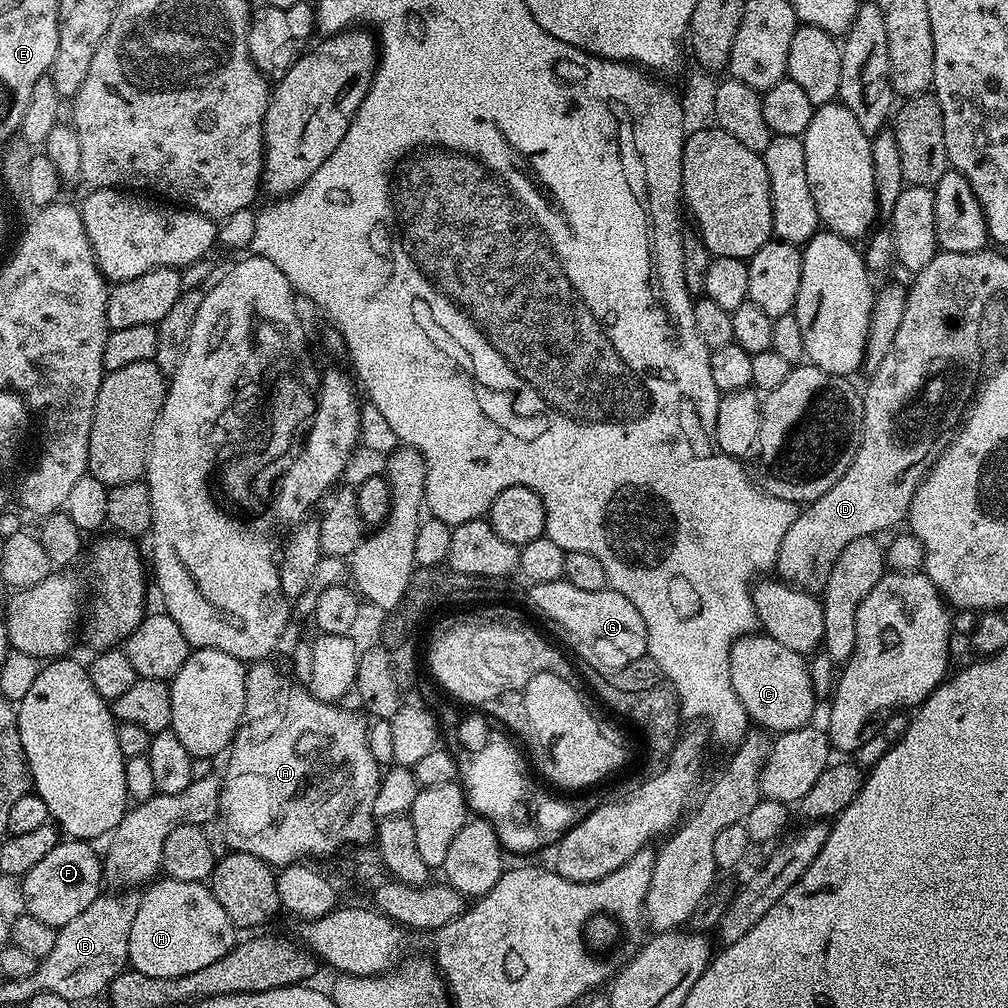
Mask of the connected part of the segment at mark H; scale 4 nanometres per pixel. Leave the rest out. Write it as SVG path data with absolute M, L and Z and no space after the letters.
M167 878L157 879L155 882L149 883L143 889L140 905L138 906L138 914L134 914L134 926L130 926L130 946L128 947L128 963L131 971L141 972L150 978L178 978L182 974L194 974L194 970L202 970L202 966L210 966L210 962L218 962L218 958L222 958L222 954L226 954L238 943L238 929L230 922L230 918L226 918L226 910L222 910L222 906L218 906L218 898L214 898L211 887L204 882L178 882L177 880L169 880Z

